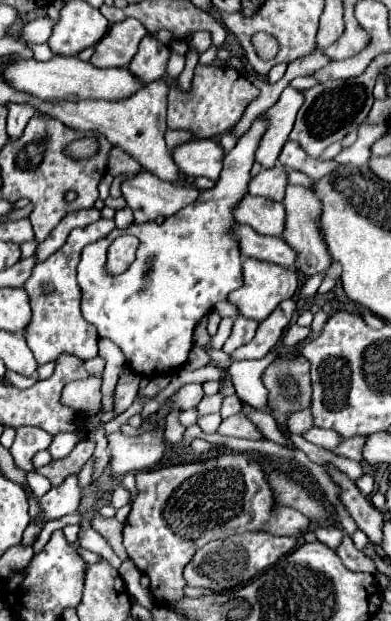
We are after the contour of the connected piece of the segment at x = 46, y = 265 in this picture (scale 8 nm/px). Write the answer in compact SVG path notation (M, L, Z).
M98 219L96 223L90 223L88 227L72 231L68 241L46 261L38 263L32 269L32 275L24 283L24 289L30 297L32 307L32 323L22 333L28 341L28 347L32 349L38 365L44 365L48 361L56 361L62 353L72 353L82 359L92 359L98 355L98 333L96 329L82 317L80 311L80 287L76 281L76 265L80 259L80 251L100 237L106 237L114 229L112 219Z

